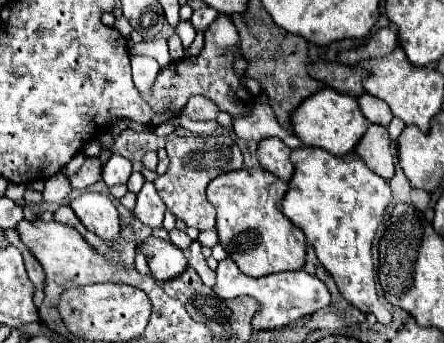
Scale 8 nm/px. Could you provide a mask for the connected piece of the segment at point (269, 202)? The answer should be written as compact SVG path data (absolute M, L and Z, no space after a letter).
M240 168L220 174L208 184L208 200L216 208L220 244L246 276L258 278L274 272L300 270L304 266L306 238L302 230L294 228L294 224L276 208L286 190L288 184L264 168Z

